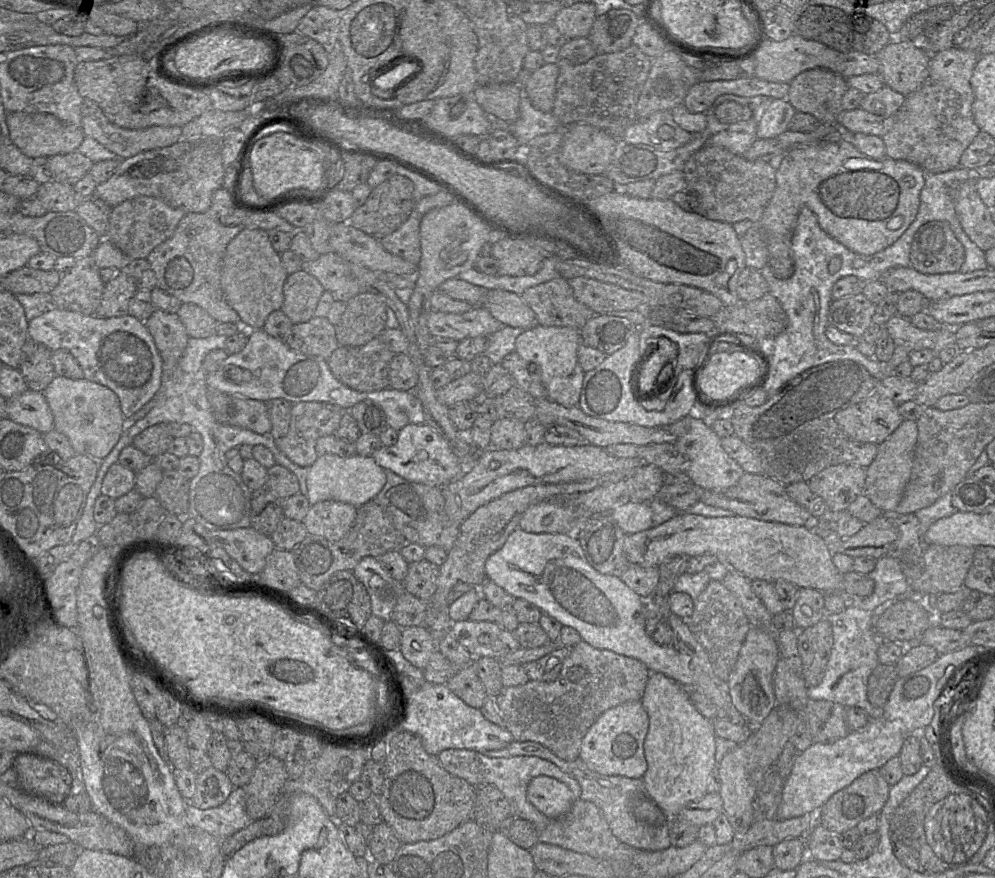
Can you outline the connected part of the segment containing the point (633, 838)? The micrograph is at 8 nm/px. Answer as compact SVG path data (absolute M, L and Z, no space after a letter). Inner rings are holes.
M512 741L500 750L489 750L481 753L489 758L536 756L545 759L556 765L561 771L573 777L579 783L581 787L580 798L594 803L599 808L611 832L621 842L646 851L659 851L671 846L669 839L670 819L676 818L667 818L664 824L654 826L640 822L634 816L634 800L638 799L638 796L648 796L645 792L642 778L636 779L598 774L591 771L579 757L574 761L562 760L543 745L532 741Z

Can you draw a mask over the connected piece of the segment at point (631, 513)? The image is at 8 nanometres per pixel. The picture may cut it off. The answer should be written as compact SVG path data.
M627 503L614 508L610 515L625 535L645 531L653 526L649 503Z

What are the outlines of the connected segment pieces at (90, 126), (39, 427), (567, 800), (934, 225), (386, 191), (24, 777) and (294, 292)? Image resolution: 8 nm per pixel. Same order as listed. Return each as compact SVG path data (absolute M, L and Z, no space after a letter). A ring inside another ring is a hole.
M83 98L81 103L81 129L84 136L89 136L116 154L118 158L129 158L142 151L163 148L181 139L181 126L150 126L140 129L122 128L112 123L101 108L92 100Z
M27 389L16 397L6 399L5 416L41 434L54 429L53 414L42 392Z
M539 775L527 786L528 801L549 820L564 816L575 800L571 790L555 778Z
M929 221L915 233L910 267L923 274L959 272L965 249L945 221Z
M394 174L371 190L367 200L355 209L348 223L364 233L381 240L397 230L414 207L414 184L400 174Z
M20 756L13 760L12 771L14 785L23 795L52 802L71 795L72 776L64 766L30 756Z
M306 270L289 274L283 285L283 304L281 311L292 324L309 321L321 295L324 293L321 283Z

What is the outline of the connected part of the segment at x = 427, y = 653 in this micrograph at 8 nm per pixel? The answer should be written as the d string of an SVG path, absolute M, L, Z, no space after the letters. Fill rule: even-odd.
M424 625L403 628L400 651L412 665L424 669L435 651L434 636Z

